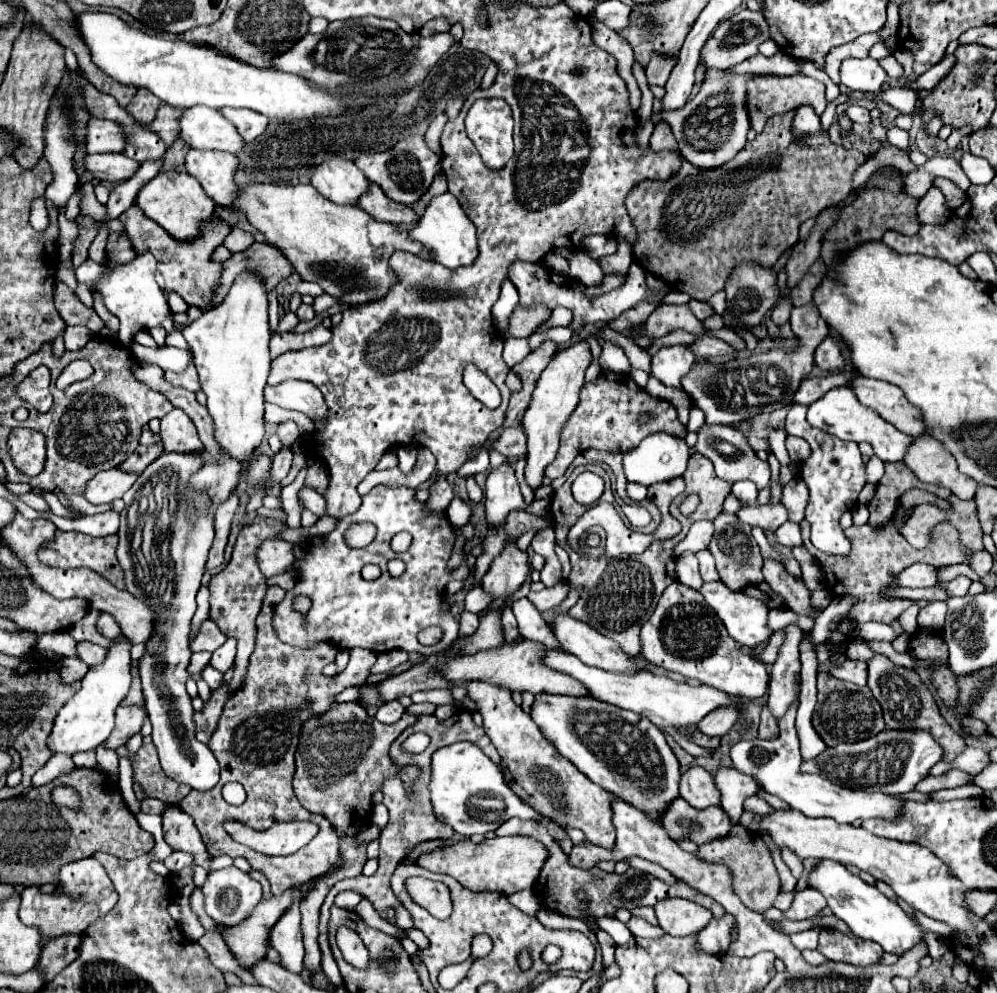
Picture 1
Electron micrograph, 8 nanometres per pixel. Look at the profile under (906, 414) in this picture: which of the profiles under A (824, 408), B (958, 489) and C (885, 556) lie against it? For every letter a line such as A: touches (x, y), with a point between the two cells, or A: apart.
A: touches (877, 412)
B: touches (919, 434)
C: apart

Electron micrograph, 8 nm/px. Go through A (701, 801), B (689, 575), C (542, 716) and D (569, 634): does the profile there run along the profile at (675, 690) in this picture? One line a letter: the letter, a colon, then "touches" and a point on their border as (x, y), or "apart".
A: apart
B: apart
C: touches (627, 709)
D: touches (596, 665)

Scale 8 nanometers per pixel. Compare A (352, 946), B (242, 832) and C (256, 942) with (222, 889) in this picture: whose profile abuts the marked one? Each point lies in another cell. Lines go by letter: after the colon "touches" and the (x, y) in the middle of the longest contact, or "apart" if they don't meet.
A: apart
B: apart
C: touches (246, 917)

